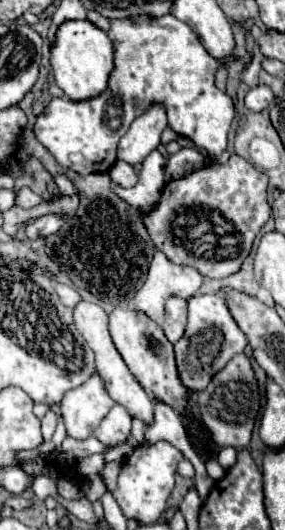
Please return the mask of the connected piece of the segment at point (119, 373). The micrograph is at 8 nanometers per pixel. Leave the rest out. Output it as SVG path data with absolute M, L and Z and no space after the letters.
M82 301L76 305L74 309L74 323L76 323L76 329L80 331L80 335L86 339L86 343L90 345L90 349L94 351L96 355L96 371L98 375L102 377L104 381L104 387L108 391L108 395L122 407L128 409L128 413L134 417L134 419L140 419L144 425L150 425L150 421L154 421L154 401L148 397L148 393L142 389L142 385L138 385L138 381L132 377L132 373L128 371L126 363L122 361L120 353L116 351L112 339L110 339L110 333L108 333L108 315L106 311L96 305L96 303L88 303L88 301Z

